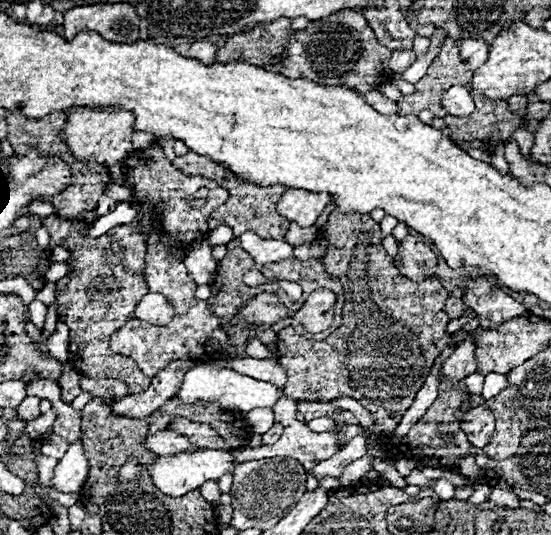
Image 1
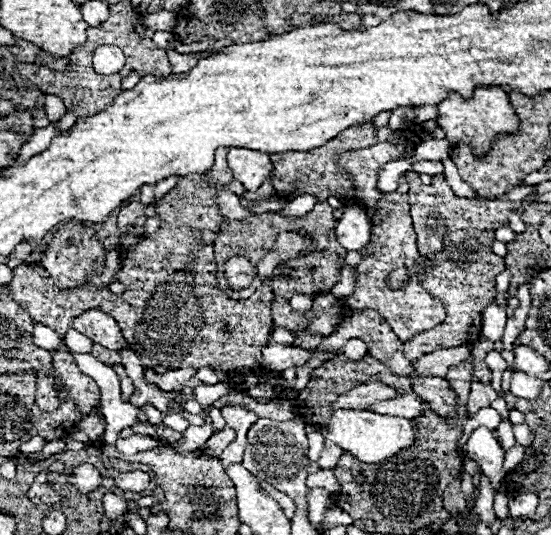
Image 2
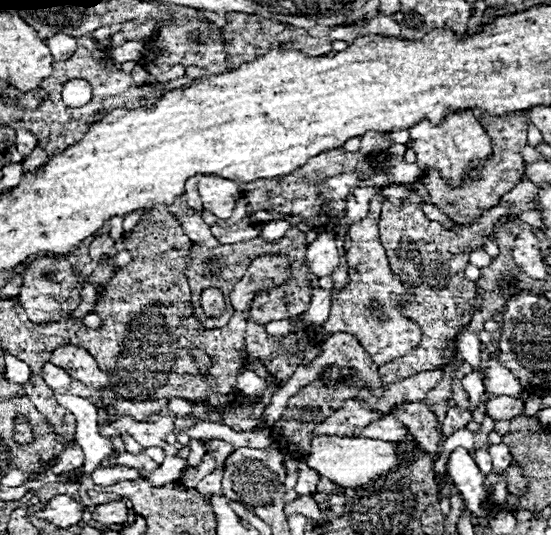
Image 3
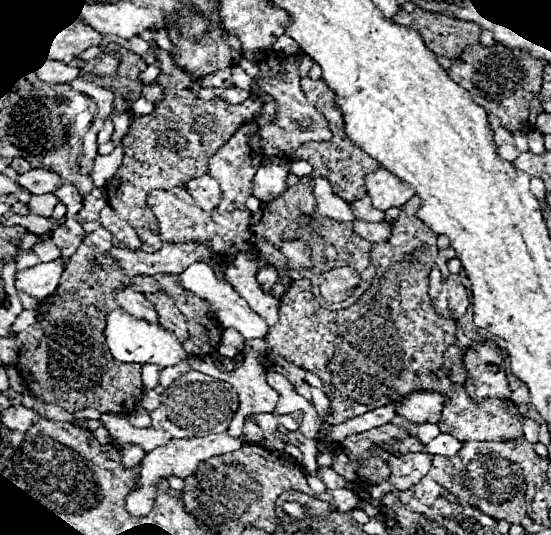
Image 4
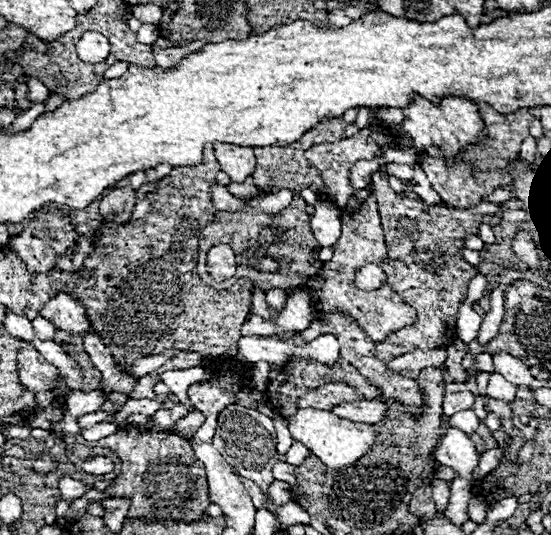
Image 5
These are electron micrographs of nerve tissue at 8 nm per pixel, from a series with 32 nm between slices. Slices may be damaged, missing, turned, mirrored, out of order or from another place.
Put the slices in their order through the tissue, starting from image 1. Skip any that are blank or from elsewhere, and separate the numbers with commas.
1, 4, 5, 2, 3

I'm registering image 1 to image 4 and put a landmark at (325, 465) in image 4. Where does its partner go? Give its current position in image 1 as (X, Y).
(408, 469)

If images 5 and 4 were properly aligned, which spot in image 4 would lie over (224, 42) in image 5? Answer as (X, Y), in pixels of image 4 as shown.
(468, 95)

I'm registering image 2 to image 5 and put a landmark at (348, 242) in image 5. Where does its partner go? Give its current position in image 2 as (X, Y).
(377, 245)

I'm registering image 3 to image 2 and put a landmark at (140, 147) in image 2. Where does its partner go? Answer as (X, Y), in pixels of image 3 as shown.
(110, 179)

